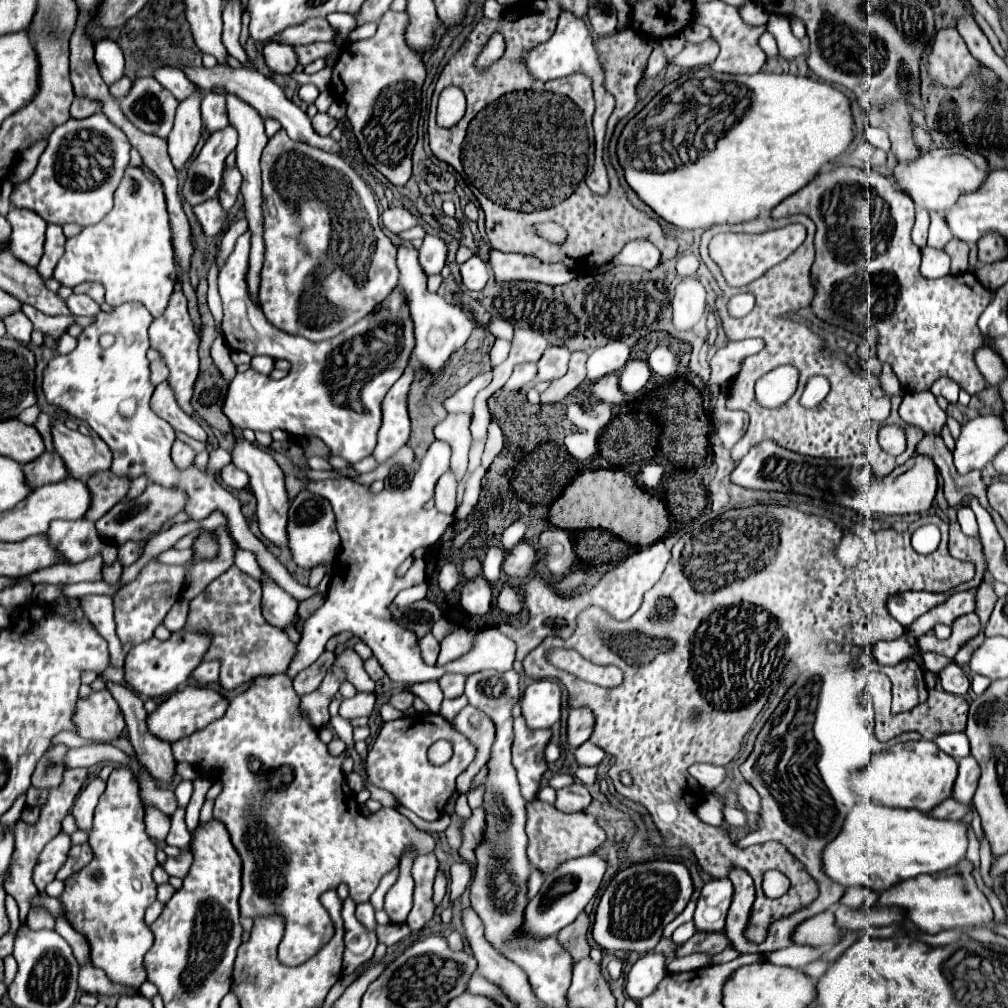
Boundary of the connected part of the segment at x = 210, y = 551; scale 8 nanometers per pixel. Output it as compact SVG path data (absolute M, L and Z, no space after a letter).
M204 531L202 535L196 537L192 549L194 549L194 563L196 563L196 561L208 559L208 557L216 557L220 547L216 545L216 537L212 537L210 531Z

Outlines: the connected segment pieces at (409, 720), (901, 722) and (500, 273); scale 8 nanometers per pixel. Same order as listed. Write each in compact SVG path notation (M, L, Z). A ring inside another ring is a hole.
M414 713L382 725L376 743L368 751L366 767L370 781L376 787L390 791L398 799L398 803L414 811L418 817L426 821L436 821L442 817L444 805L450 799L450 795L456 791L456 777L474 761L474 757L474 745L468 743L456 729L452 729L452 725L442 715ZM438 739L446 739L454 745L452 759L440 767L432 765L426 759L426 749Z
M932 689L930 699L926 703L914 707L912 711L906 711L900 715L890 715L888 709L878 711L878 715L876 715L876 737L884 743L884 741L894 739L900 733L918 731L924 739L936 739L938 735L944 735L944 733L964 731L966 729L966 715L968 715L968 703L964 697L950 695L942 689Z
M490 249L488 265L494 271L498 283L504 281L534 281L546 285L564 285L572 281L576 275L564 265L548 265L534 257L518 255L518 253L502 253Z

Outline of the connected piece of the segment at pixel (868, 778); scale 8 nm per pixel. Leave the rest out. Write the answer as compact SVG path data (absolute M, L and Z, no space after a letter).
M906 741L874 755L866 769L854 773L852 789L860 797L872 797L872 801L886 807L914 807L930 813L936 805L952 797L956 773L956 759L940 751L934 741Z

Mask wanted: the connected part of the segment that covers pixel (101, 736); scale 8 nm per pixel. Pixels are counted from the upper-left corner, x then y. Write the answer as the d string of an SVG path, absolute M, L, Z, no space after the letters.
M108 689L80 697L72 715L76 733L94 743L112 743L124 729L124 717Z

